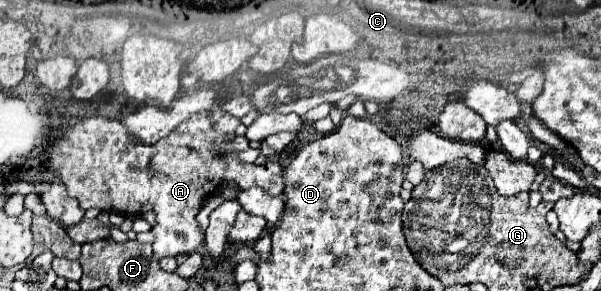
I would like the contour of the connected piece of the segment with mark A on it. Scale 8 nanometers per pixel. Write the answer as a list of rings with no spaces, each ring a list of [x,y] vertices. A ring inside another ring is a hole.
[[[221,106],[193,114],[177,126],[167,138],[157,144],[141,144],[123,128],[119,120],[91,116],[69,126],[51,146],[51,164],[61,176],[71,198],[79,200],[81,208],[113,210],[123,214],[155,212],[157,224],[153,226],[153,256],[179,256],[195,252],[205,236],[197,228],[197,212],[201,198],[213,194],[225,180],[239,182],[239,188],[259,186],[271,196],[283,196],[283,168],[279,162],[265,166],[243,164],[235,154],[219,156],[213,146],[229,142],[239,118],[229,116]]]

